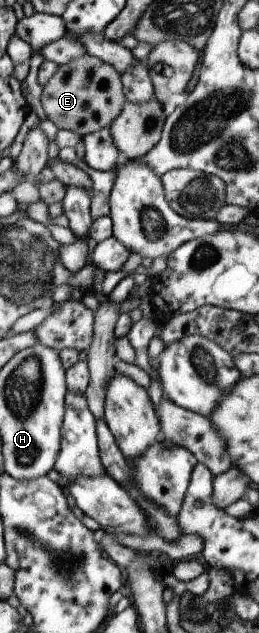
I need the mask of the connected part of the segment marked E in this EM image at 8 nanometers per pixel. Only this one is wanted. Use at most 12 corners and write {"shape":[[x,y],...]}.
{"shape":[[89,54],[58,65],[46,118],[80,137],[109,128],[120,74]]}

